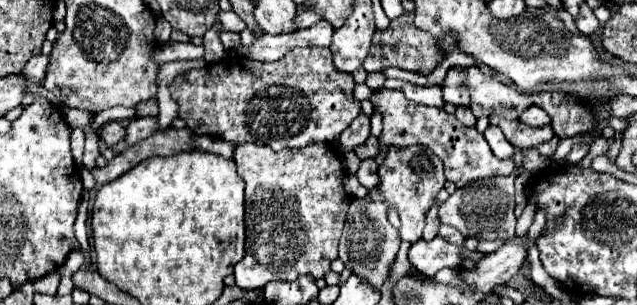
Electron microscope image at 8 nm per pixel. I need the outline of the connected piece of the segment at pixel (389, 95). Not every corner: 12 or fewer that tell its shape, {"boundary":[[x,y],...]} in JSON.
{"boundary":[[376,89],[386,149],[424,145],[456,187],[514,171],[442,107]]}

